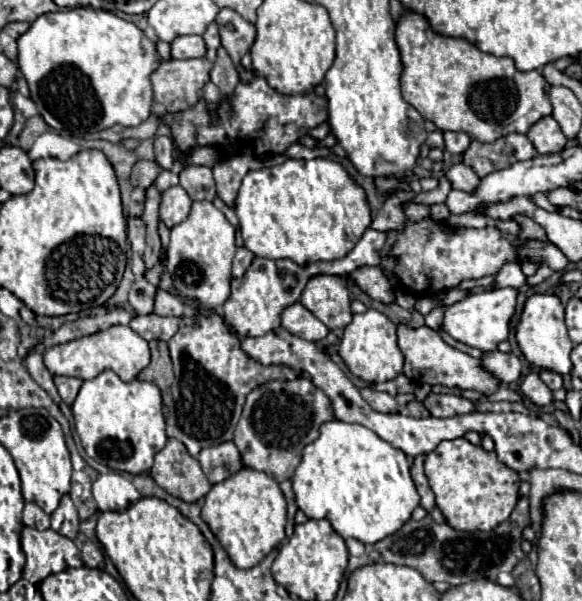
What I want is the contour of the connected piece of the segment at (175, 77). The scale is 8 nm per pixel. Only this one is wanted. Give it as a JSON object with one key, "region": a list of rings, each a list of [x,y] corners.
{"region":[[[214,22],[206,28],[202,38],[206,42],[206,56],[186,60],[160,60],[158,68],[150,76],[152,88],[154,88],[154,98],[162,106],[166,106],[168,112],[184,112],[186,108],[194,108],[194,104],[198,104],[198,100],[202,100],[202,96],[204,96],[204,84],[210,80],[210,70],[212,70],[212,64],[216,58],[216,50],[220,46],[218,28]]]}

